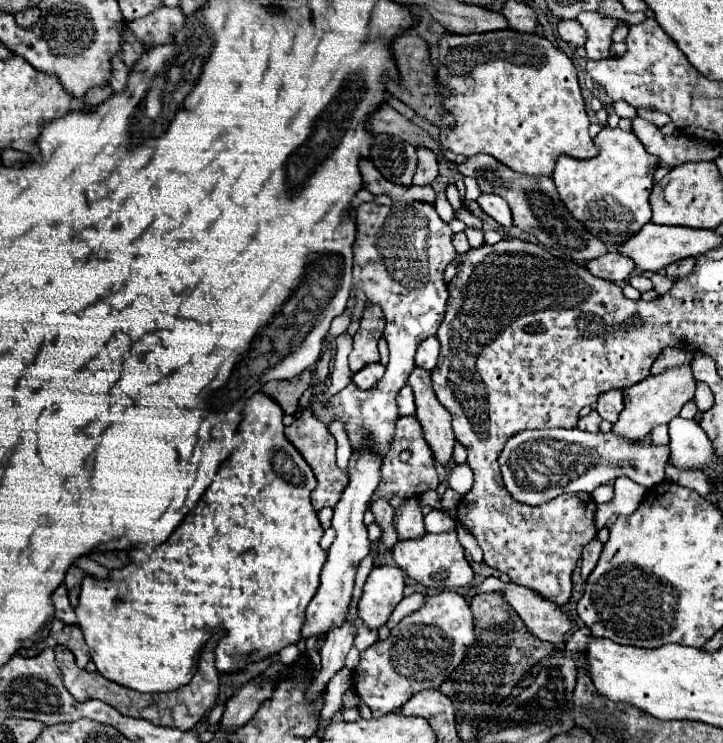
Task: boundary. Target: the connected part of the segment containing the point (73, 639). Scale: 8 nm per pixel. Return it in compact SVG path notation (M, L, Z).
M55 619L53 625L51 625L51 633L47 637L47 645L67 647L75 655L75 663L81 669L85 669L85 665L89 663L89 647L83 639L79 625L65 625L59 619Z

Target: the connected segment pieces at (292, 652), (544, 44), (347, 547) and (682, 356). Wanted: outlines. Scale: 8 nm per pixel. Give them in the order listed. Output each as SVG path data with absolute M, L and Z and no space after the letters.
M287 645L285 649L279 651L279 661L283 665L289 665L289 663L295 663L299 659L299 647L297 645Z
M511 29L485 35L447 33L439 41L437 79L441 87L445 87L445 107L455 117L455 127L441 131L441 145L453 153L465 157L487 153L525 175L551 175L561 155L573 159L591 159L597 155L597 147L587 131L589 117L585 113L575 65L541 35L521 35Z
M353 451L351 459L349 459L349 485L343 491L343 497L339 499L339 503L335 505L335 515L333 515L333 529L337 531L337 539L333 543L333 547L329 549L329 559L323 567L321 573L321 585L317 595L311 599L311 603L307 605L307 615L305 615L305 623L303 623L303 637L317 637L317 639L325 639L325 635L335 629L337 625L341 625L345 621L347 615L347 607L351 603L351 593L353 593L353 583L355 583L355 569L353 565L357 565L365 555L369 555L371 551L371 541L367 537L367 527L363 523L363 513L367 509L367 503L373 497L373 491L377 489L379 481L381 481L381 459L377 459L377 455L369 455L369 451Z
M665 347L665 351L661 351L661 355L657 357L653 369L651 369L651 375L655 373L661 373L669 367L675 367L675 365L683 365L687 361L693 359L693 353L685 353L685 351L677 351L675 347Z

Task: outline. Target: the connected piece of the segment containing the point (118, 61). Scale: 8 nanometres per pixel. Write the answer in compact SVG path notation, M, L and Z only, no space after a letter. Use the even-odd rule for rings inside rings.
M119 55L113 57L113 75L109 79L109 85L113 87L113 91L123 91L127 85L127 77L129 77L129 67L125 67L123 59Z

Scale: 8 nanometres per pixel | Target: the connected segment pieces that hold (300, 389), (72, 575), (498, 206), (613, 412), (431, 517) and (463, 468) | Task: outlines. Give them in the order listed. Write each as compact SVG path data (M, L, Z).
M303 371L301 375L293 377L291 381L285 383L267 383L261 393L269 395L271 399L275 399L285 415L293 415L299 407L299 399L301 395L307 391L307 387L313 383L313 373L311 371Z
M71 567L71 569L67 571L67 575L65 575L65 587L67 587L67 591L69 591L69 601L73 603L73 607L75 607L77 601L79 601L79 589L81 589L81 581L83 581L85 575L87 575L87 573L85 573L83 569L79 569L79 567Z
M481 195L477 199L479 207L489 215L493 217L499 225L503 227L511 227L513 225L513 219L511 219L511 209L507 205L507 201L499 195Z
M605 391L597 401L597 413L609 421L615 423L619 419L619 413L623 411L623 393L621 391Z
M431 511L425 515L425 531L427 533L441 533L441 531L451 531L455 529L455 521L445 515L443 511Z
M455 465L451 469L449 487L453 491L457 491L459 495L465 495L471 489L471 483L473 483L473 471L469 469L469 465Z

